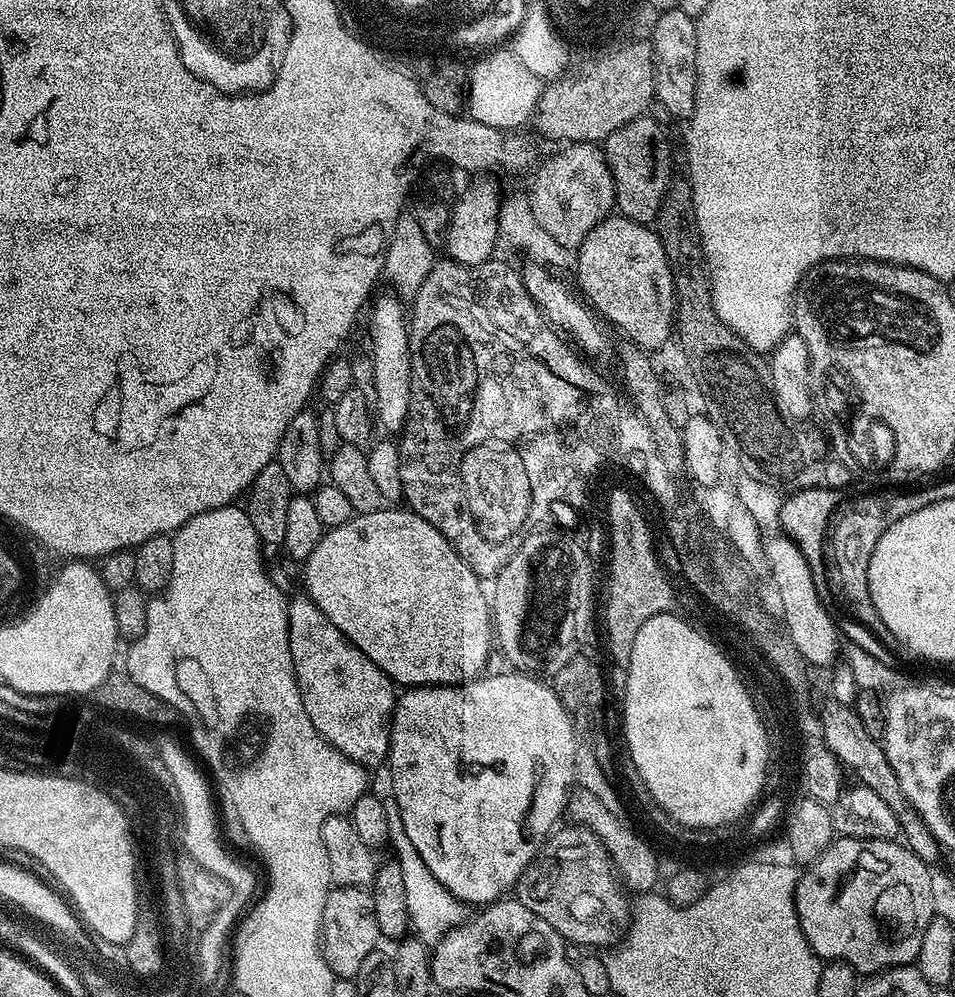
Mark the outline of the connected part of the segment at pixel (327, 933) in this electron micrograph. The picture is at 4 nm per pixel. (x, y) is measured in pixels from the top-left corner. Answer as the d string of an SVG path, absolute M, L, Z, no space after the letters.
M333 887L326 898L320 923L320 947L333 977L341 980L355 978L358 966L362 966L362 958L366 958L366 954L370 954L377 947L376 940L378 941L378 933L371 891Z

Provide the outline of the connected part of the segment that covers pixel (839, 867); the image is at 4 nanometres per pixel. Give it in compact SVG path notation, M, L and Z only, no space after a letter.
M837 839L820 857L801 871L796 884L796 917L806 942L821 961L842 960L858 974L915 965L922 934L934 918L929 865L896 840Z

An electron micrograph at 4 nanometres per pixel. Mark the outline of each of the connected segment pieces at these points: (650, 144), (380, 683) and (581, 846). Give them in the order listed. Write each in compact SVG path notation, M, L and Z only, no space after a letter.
M645 114L626 122L626 126L614 130L614 134L610 134L602 144L604 157L614 178L615 211L634 222L646 225L655 221L674 176L668 144L664 141L659 126L650 117L651 115Z
M307 594L291 597L288 605L288 637L290 638L290 658L294 666L296 681L302 694L302 702L306 706L306 714L310 714L310 722L314 722L314 730L330 745L337 748L346 758L364 765L365 768L375 769L375 764L383 765L388 758L388 743L392 733L392 711L396 708L398 699L397 689L394 682L358 646L354 646L318 610L316 603Z
M595 838L572 840L569 844L552 843L545 843L536 859L530 861L526 870L516 879L515 899L520 900L522 906L526 906L526 910L534 910L534 914L538 914L538 918L550 922L550 926L554 926L560 939L569 944L579 944L588 950L604 950L615 945L628 926L630 896L622 887L621 881L612 867L608 851Z

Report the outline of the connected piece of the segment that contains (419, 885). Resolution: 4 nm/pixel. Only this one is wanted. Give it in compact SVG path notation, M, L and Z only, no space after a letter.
M386 792L380 796L380 800L386 821L388 842L394 848L393 855L398 860L402 871L406 910L411 931L424 944L435 946L449 930L465 923L466 906L461 900L454 898L454 894L450 894L450 890L446 890L446 886L442 886L442 882L438 882L438 878L434 878L434 874L430 874L430 870L424 865L422 858L418 858L418 850L414 850L414 842L410 842L405 827L402 826L396 796L391 792Z

